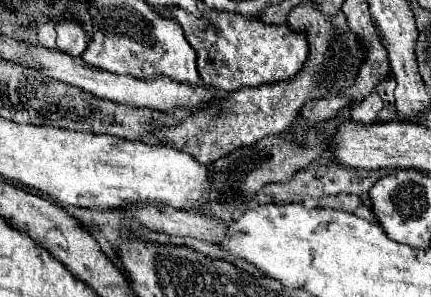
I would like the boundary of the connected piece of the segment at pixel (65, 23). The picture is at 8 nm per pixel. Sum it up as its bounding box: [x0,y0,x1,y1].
[56,17,88,57]

